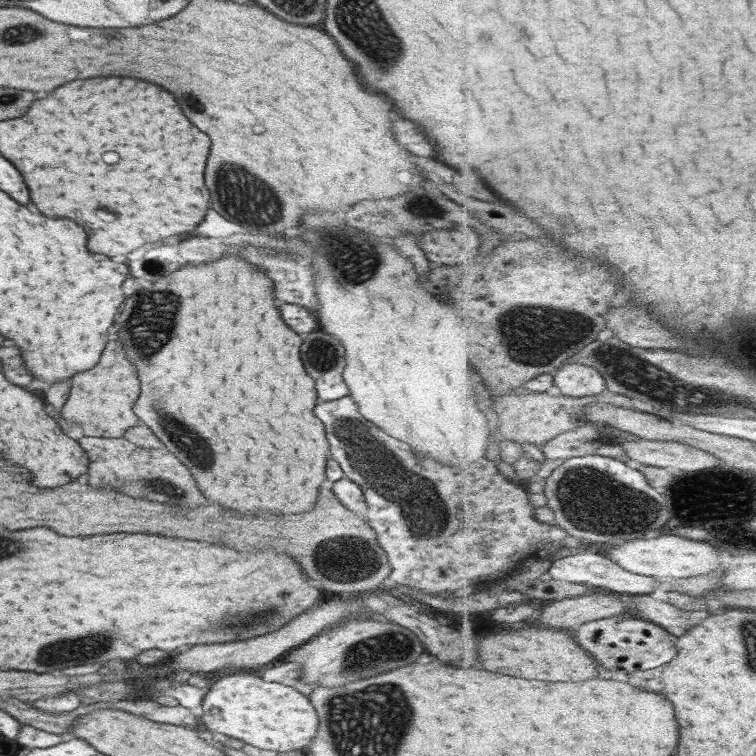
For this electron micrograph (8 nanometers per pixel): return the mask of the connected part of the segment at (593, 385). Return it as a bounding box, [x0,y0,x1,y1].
[554,362,608,397]

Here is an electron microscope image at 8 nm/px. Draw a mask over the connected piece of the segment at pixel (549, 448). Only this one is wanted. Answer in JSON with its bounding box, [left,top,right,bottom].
[544,422,616,460]

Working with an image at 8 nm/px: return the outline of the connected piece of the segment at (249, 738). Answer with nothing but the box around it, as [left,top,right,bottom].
[200,674,317,753]

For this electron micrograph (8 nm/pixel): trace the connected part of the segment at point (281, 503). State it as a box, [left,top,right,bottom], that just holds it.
[115,256,329,514]

